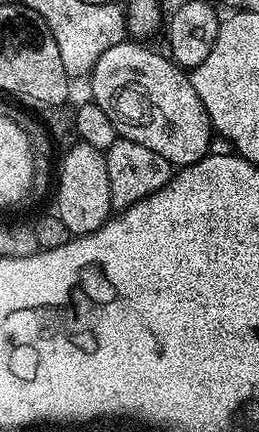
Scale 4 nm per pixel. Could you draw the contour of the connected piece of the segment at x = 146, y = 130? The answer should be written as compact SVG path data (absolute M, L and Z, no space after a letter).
M123 41L116 45L110 45L108 49L93 65L90 74L92 81L91 102L97 103L110 117L117 136L130 141L138 141L138 145L146 145L146 149L154 149L154 153L162 153L166 161L170 161L173 168L188 167L209 154L208 147L214 140L212 123L208 119L206 109L194 93L194 85L186 74L185 68L176 66L167 54L159 55L148 47L143 47L140 41Z

